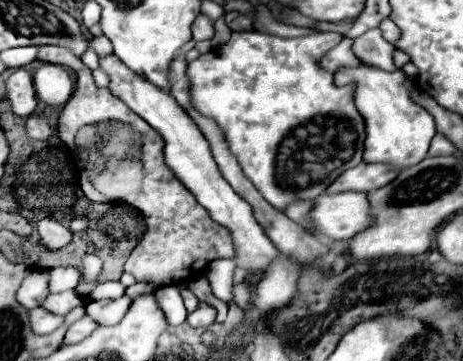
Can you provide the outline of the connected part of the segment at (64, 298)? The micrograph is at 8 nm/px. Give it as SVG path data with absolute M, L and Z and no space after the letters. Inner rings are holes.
M66 291L66 293L52 293L46 301L44 301L44 305L42 307L46 307L46 309L50 309L50 311L54 311L56 315L66 315L70 309L74 309L74 307L78 307L78 305L82 305L84 301L76 295L76 291Z

